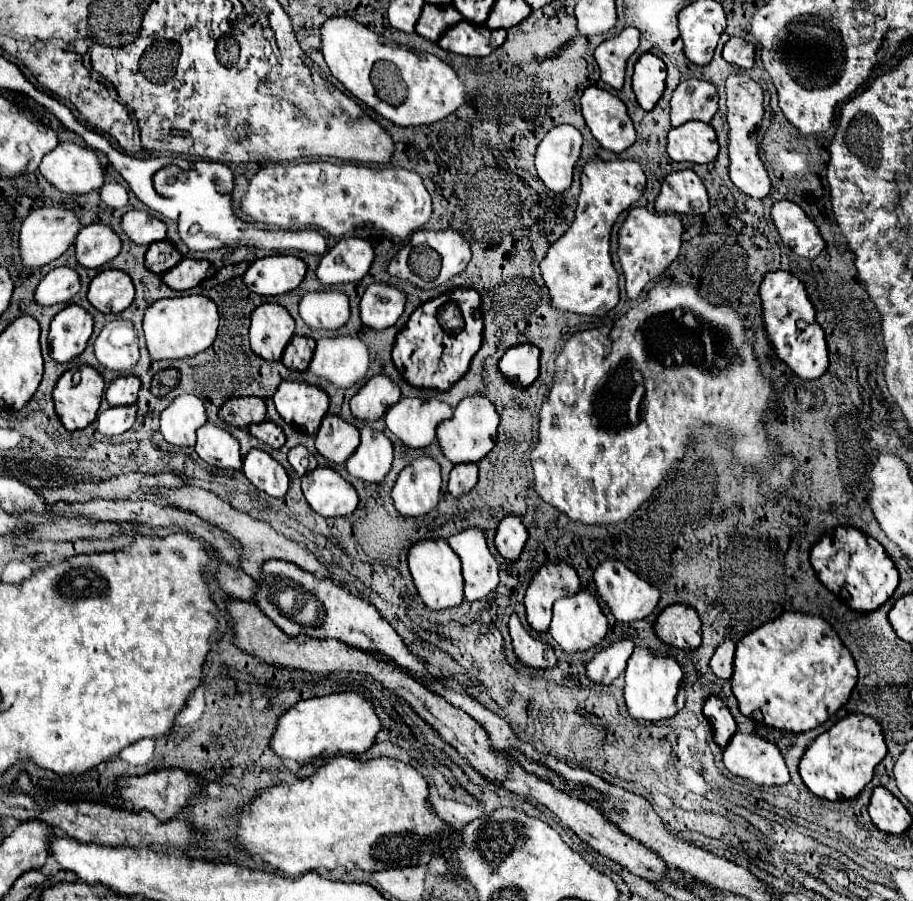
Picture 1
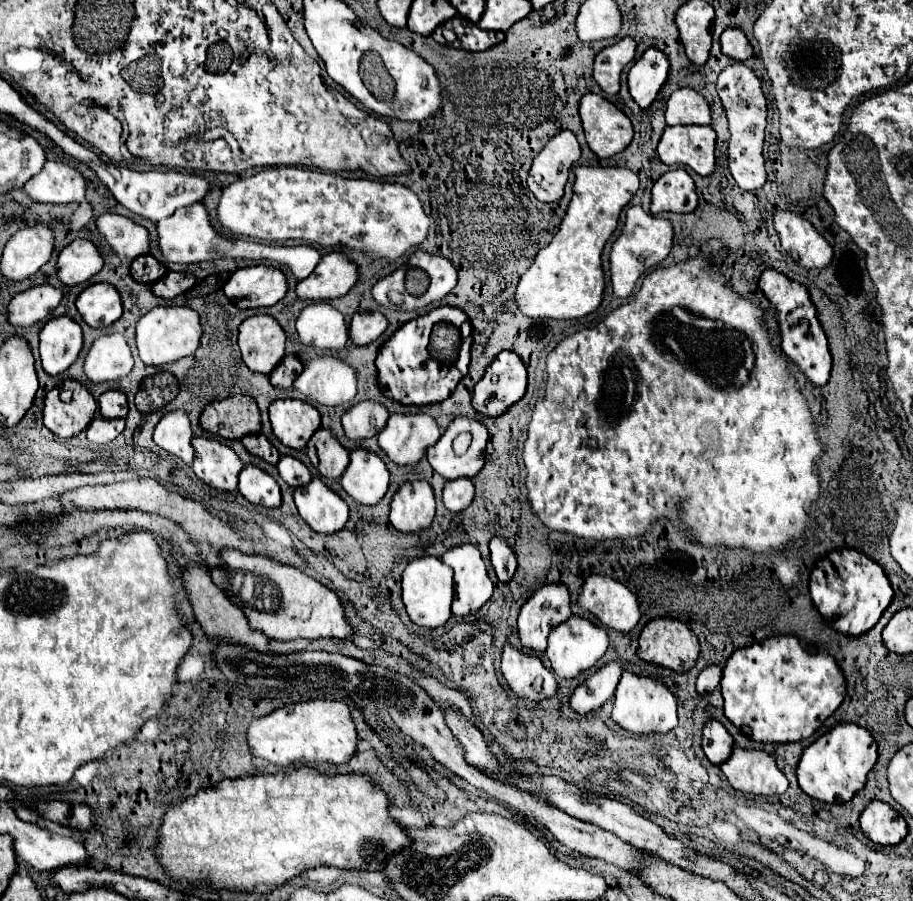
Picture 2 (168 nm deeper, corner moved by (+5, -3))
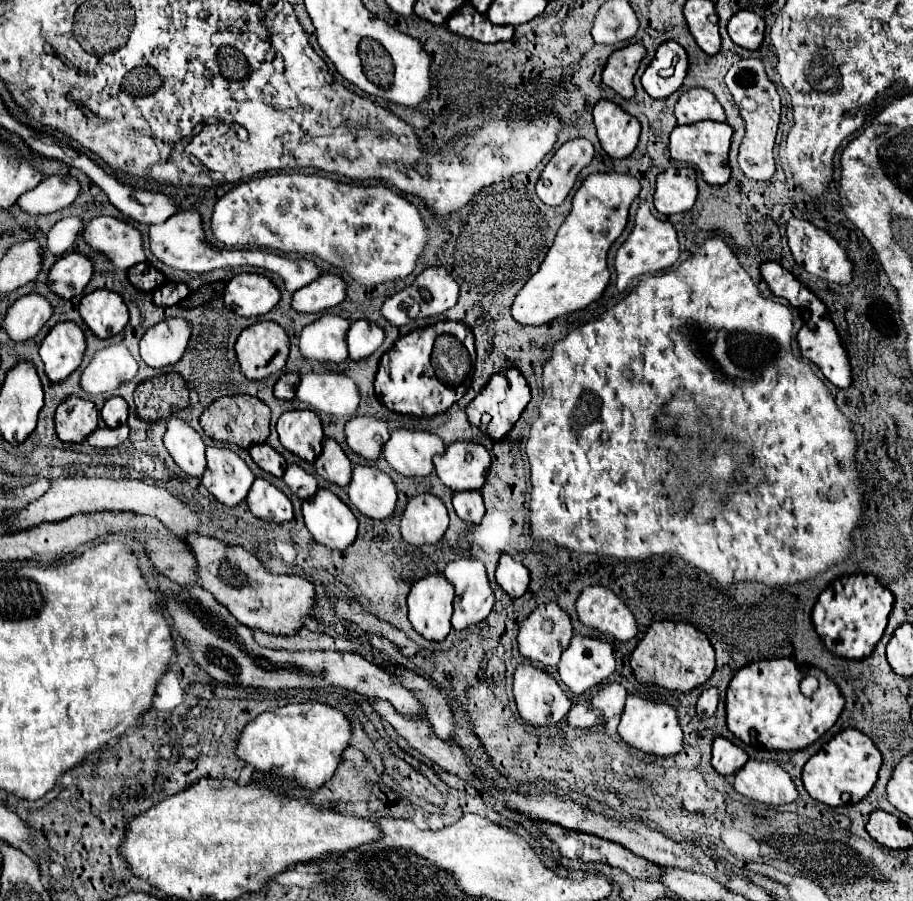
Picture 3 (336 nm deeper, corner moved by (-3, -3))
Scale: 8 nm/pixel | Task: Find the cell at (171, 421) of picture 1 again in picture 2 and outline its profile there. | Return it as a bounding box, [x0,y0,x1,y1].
[153,412,193,466]

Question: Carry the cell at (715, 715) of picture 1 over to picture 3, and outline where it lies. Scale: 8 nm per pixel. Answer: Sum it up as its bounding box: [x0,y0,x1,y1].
[713,738,749,776]

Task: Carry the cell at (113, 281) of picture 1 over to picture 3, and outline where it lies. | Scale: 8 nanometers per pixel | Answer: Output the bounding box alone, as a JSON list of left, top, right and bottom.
[79,290,129,338]

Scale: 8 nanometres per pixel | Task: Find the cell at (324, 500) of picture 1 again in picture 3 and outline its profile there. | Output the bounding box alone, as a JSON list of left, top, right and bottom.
[303,488,357,550]

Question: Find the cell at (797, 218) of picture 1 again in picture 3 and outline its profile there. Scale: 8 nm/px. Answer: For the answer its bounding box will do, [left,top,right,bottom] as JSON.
[787,218,851,284]

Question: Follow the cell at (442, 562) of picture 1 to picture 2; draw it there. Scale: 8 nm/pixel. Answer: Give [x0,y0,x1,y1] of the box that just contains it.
[403,556,453,628]

